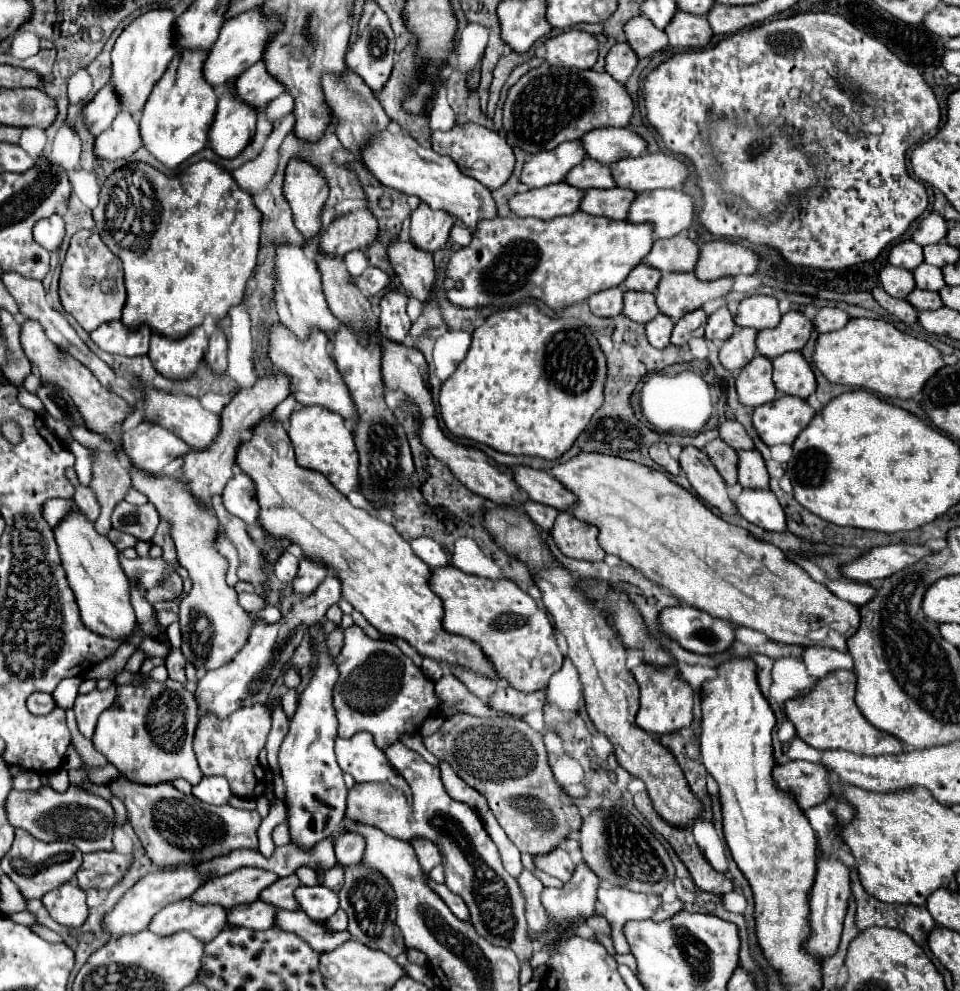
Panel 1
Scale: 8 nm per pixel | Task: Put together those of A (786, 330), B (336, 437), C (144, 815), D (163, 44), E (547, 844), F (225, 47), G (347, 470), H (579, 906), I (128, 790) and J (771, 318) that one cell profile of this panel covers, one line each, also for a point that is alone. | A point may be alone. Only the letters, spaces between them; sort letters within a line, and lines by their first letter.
A
B G
C I
D
E
F
H
J

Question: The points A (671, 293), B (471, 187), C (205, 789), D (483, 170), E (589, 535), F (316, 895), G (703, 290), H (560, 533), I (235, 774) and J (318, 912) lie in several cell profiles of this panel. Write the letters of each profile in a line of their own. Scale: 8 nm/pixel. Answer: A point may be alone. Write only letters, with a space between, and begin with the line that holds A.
A G
B
C
D
E H
F J
I

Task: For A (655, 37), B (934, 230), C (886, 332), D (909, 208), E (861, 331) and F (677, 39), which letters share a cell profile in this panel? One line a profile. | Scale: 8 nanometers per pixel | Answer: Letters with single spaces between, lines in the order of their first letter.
A
B
C E
D
F

